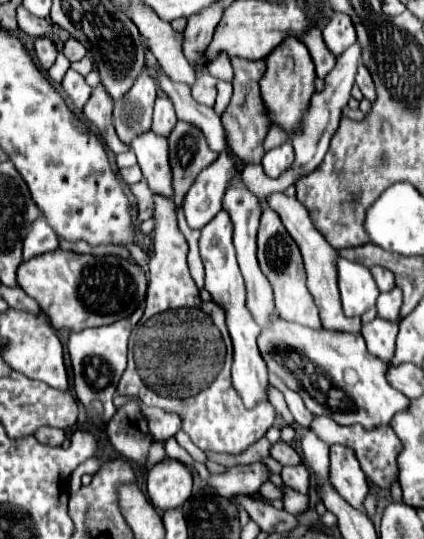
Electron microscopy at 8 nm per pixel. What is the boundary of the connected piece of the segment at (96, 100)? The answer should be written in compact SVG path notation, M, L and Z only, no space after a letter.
M101 85L95 87L91 99L87 101L87 105L83 109L83 117L97 129L97 133L101 135L101 139L105 141L109 151L113 151L113 153L131 151L129 145L125 145L117 139L117 133L115 133L113 121L111 121L111 111L113 111L113 101L109 99L107 91Z

